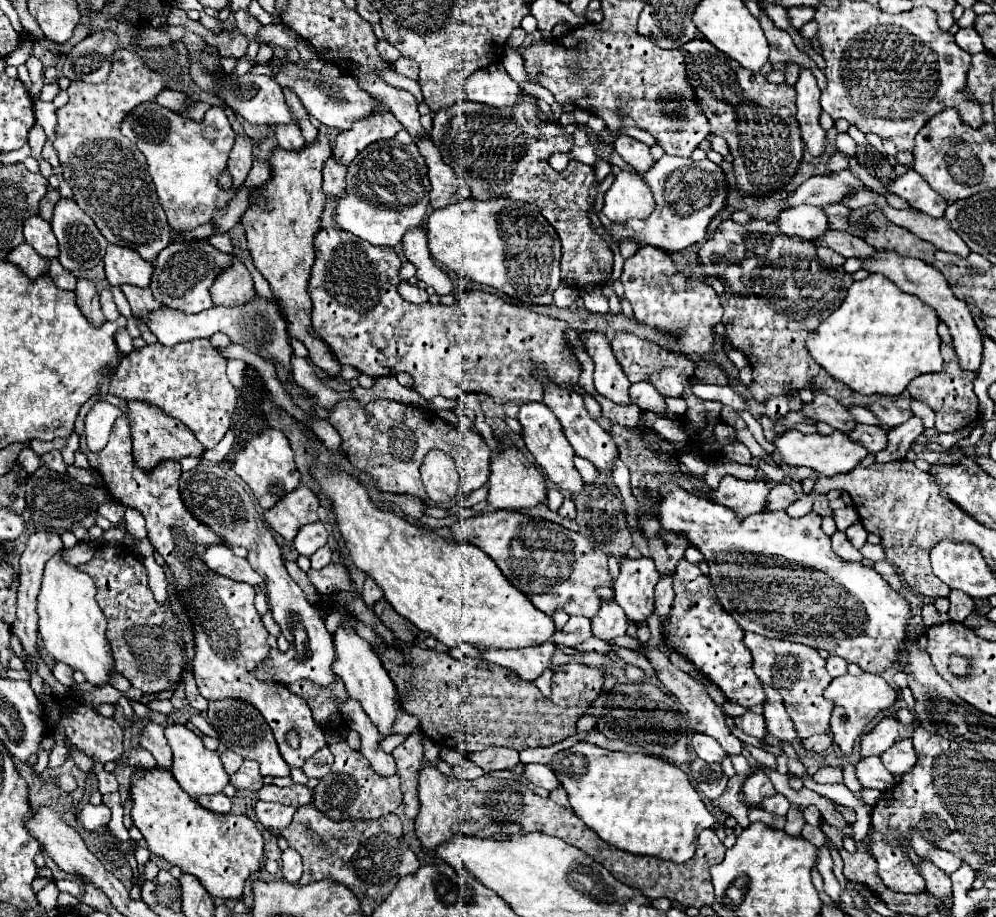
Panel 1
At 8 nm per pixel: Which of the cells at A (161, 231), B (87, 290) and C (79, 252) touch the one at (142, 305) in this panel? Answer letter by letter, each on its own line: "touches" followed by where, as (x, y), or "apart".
A: apart
B: apart
C: apart

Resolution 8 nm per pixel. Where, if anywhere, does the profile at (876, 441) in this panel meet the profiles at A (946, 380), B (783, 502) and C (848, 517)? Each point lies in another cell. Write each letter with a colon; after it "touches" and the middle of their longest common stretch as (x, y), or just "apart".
A: apart
B: apart
C: apart

